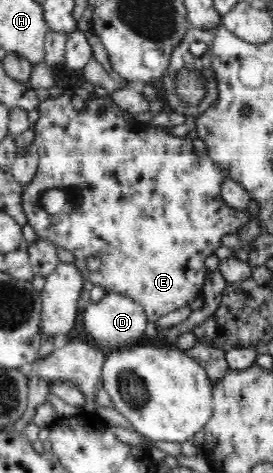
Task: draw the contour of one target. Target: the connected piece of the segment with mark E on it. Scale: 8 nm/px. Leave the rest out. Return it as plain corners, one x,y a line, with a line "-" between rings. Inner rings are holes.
62,93
57,97
50,96
48,99
39,102
37,108
39,118
35,125
32,125
32,129
35,131
33,148
39,155
39,168
34,179
25,185
21,199
23,212
27,218
26,222
29,223
29,226
32,226
35,234
40,238
49,240
60,248
73,252
74,264
81,271
84,281
87,280
93,285
104,287
106,293
118,293
129,296
132,300
143,306
147,319
150,322
156,322
161,316
188,306
196,298
202,296
206,276
209,272
204,263
206,258
212,256
214,250
221,246
220,241
226,234
234,234
237,230
242,230
250,222
250,216
247,210
236,210
224,203
224,200
221,198
221,187
224,184
224,180
226,180
226,174
218,168
208,155
200,156
200,154
197,154
191,139
173,136
162,125
154,126
130,120
130,113
120,109
111,96
99,97
94,93
90,94
90,98
86,101
86,108
79,111
72,107
72,103
70,103
71,98
72,95
-
52,188
60,188
68,192
67,199
69,200
70,207
62,214
50,215
46,210
42,210
40,204
38,204
42,194
48,190
53,190
-
90,256
98,256
102,260
102,266
98,272
90,272
88,270
86,260

